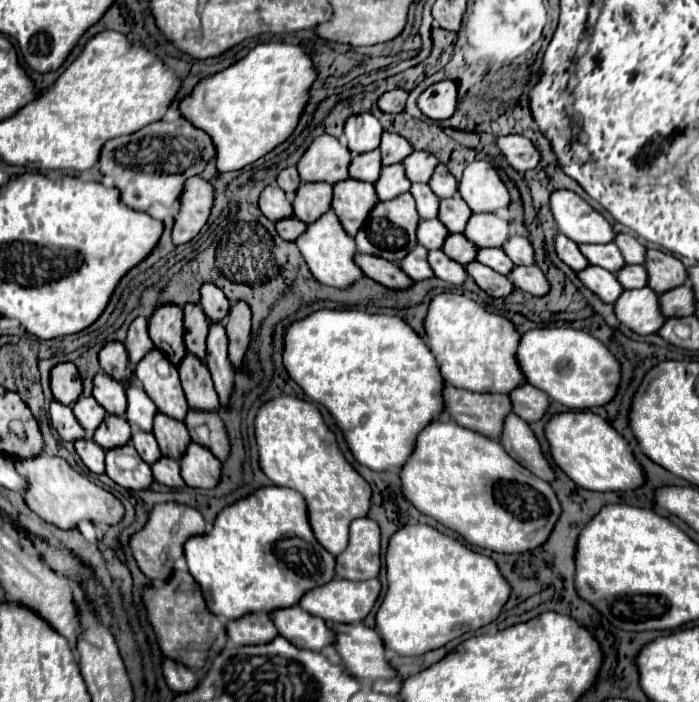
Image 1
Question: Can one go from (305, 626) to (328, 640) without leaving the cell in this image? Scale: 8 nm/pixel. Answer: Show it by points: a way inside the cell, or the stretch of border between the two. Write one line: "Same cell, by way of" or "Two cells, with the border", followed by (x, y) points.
Same cell, by way of (308, 640)

